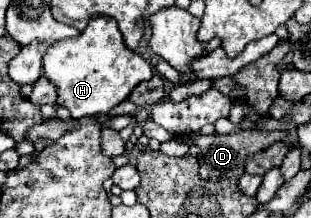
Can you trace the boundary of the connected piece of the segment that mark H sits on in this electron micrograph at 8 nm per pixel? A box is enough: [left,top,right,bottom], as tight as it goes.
[43,16,153,120]

